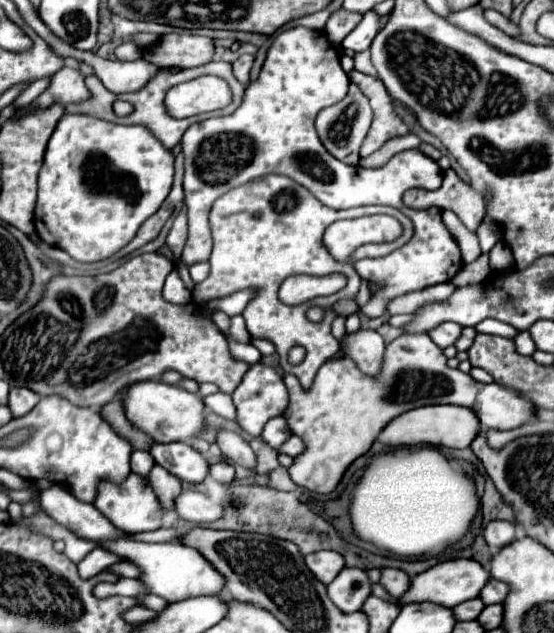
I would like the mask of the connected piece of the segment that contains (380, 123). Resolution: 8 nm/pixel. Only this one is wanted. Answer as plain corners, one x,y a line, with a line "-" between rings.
352,70
348,76
368,96
370,106
374,110
374,120
372,120
370,132
368,132
364,144
362,144
362,150
360,150
360,156
366,158
372,152
376,152
386,140
408,134
408,126
396,114
392,98
386,92
386,88
384,88
384,84
382,84
380,78
362,74
358,70

